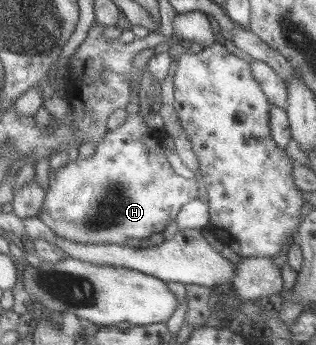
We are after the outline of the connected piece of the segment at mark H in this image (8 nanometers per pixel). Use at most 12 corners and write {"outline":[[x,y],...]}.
{"outline":[[141,112],[47,174],[76,244],[146,240],[197,196]]}

